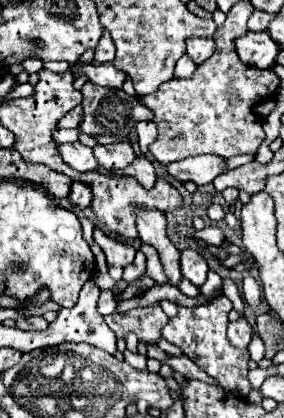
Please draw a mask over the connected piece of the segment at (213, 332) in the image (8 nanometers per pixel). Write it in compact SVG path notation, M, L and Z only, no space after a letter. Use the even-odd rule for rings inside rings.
M220 295L214 301L200 305L200 307L178 305L178 315L166 323L166 327L162 329L162 337L168 343L180 347L182 353L188 355L204 373L208 373L212 379L216 379L224 391L228 391L236 397L245 398L252 389L247 378L250 355L248 355L248 349L232 347L226 337L224 323L228 323L228 313L232 308L232 301L224 295Z

